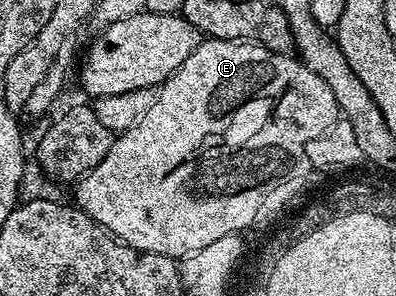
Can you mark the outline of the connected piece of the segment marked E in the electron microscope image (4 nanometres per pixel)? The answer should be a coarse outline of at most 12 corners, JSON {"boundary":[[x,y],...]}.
{"boundary":[[206,37],[76,183],[184,260],[303,174],[335,92]]}

